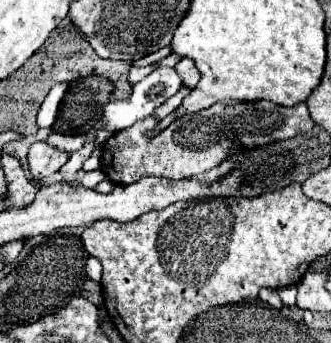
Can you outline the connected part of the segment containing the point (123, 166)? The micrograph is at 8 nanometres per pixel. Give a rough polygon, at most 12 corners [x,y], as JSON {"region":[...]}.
{"region":[[213,104],[155,132],[143,118],[103,144],[115,184],[195,178],[233,144],[313,130],[307,104]]}

